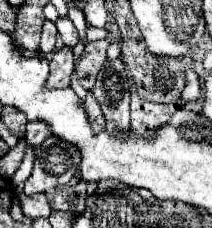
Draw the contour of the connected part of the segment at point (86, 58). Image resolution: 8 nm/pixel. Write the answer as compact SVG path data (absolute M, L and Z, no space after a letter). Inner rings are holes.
M102 39L102 41L90 41L84 47L84 53L78 59L78 63L76 63L76 77L78 77L78 81L80 81L80 85L84 89L92 89L94 87L96 75L98 75L100 67L104 65L104 59L106 59L108 45L110 45L110 41Z

